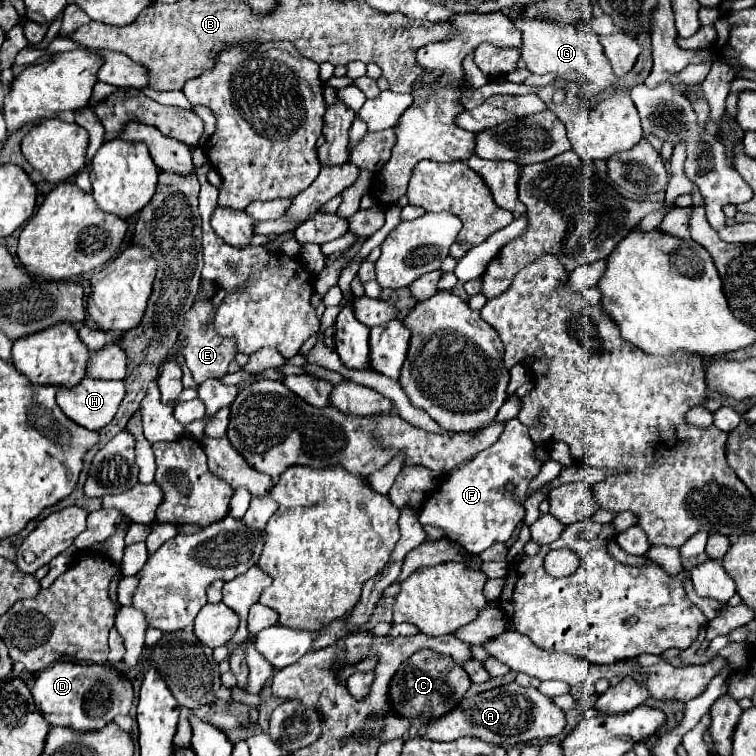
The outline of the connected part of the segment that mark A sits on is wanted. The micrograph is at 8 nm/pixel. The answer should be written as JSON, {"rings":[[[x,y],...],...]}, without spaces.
{"rings":[[[516,682],[476,694],[472,698],[464,698],[458,708],[446,714],[440,720],[428,722],[422,736],[430,740],[450,742],[460,736],[474,736],[484,742],[508,748],[518,744],[530,744],[534,740],[548,740],[558,736],[566,726],[564,710],[558,708],[552,698],[544,696],[538,688],[524,688]]]}

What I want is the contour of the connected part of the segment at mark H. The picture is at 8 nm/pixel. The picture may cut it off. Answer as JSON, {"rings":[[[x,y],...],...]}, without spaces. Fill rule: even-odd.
{"rings":[[[86,376],[74,388],[58,388],[56,402],[60,410],[76,424],[88,430],[102,430],[106,424],[112,422],[124,396],[124,382],[94,380]]]}

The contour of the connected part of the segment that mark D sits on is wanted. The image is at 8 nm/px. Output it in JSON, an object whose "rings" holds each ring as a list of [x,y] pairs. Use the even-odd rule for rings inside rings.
{"rings":[[[56,662],[46,668],[32,686],[36,706],[50,726],[64,726],[78,732],[100,730],[118,714],[128,714],[134,700],[130,682],[110,666]]]}

